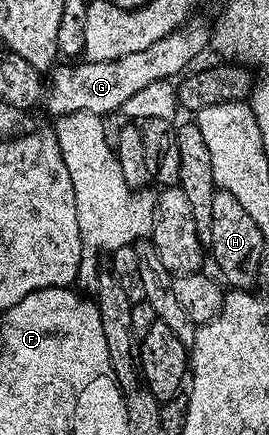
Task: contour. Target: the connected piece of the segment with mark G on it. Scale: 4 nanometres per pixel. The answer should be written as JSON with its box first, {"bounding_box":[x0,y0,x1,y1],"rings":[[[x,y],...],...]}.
{"bounding_box":[47,23,209,117],"rings":[[[184,23],[182,28],[177,28],[165,38],[153,42],[153,46],[145,46],[145,50],[125,54],[116,60],[87,60],[76,68],[71,62],[63,62],[67,63],[63,65],[60,63],[50,73],[51,97],[47,100],[47,108],[52,112],[52,117],[80,114],[106,117],[107,112],[118,113],[123,104],[144,86],[162,80],[170,81],[186,73],[194,65],[191,63],[209,48],[208,25],[191,23]]]}

